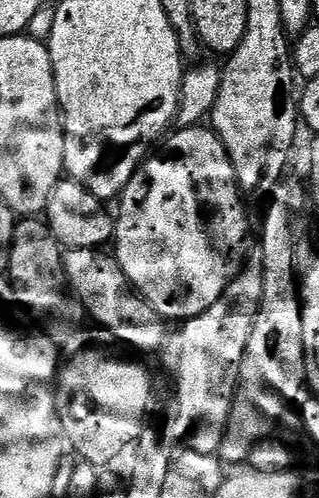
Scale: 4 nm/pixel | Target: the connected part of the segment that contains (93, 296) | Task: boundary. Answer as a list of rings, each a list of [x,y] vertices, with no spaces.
[[[75,249],[66,250],[63,255],[65,265],[65,279],[67,280],[68,290],[79,302],[85,306],[85,311],[94,319],[92,321],[98,328],[105,328],[118,339],[125,347],[137,351],[160,352],[167,338],[167,323],[162,319],[161,314],[143,296],[134,291],[129,279],[123,273],[123,269],[117,263],[112,254],[104,255],[106,252],[101,249]]]

